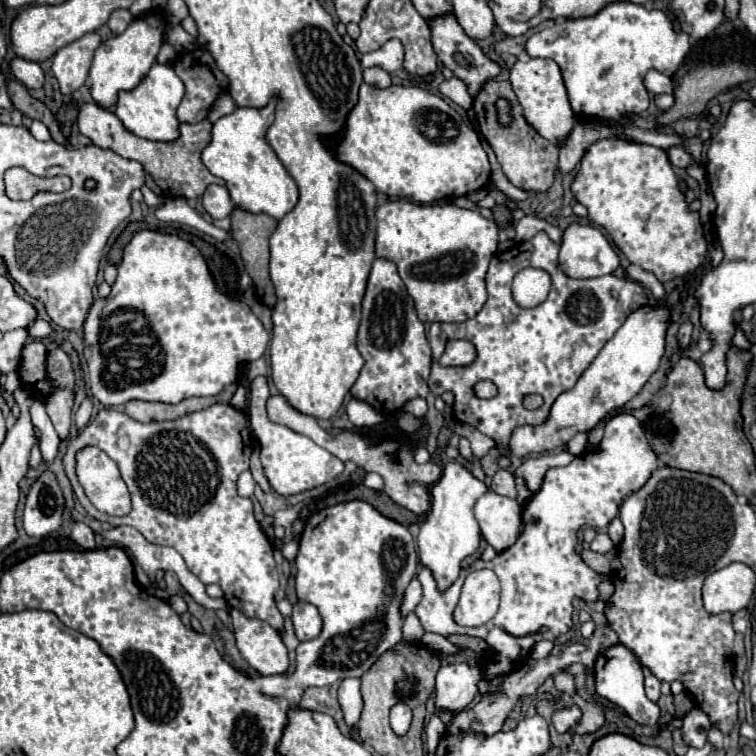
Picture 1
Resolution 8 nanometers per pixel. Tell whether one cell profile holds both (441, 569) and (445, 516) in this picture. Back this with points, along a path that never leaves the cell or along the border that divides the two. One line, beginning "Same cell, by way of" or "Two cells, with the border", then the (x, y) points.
Same cell, by way of (443, 552)

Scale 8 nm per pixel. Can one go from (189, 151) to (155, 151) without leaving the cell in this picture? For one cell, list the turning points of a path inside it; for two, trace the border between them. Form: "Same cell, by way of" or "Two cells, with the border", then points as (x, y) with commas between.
Same cell, by way of (172, 162)

